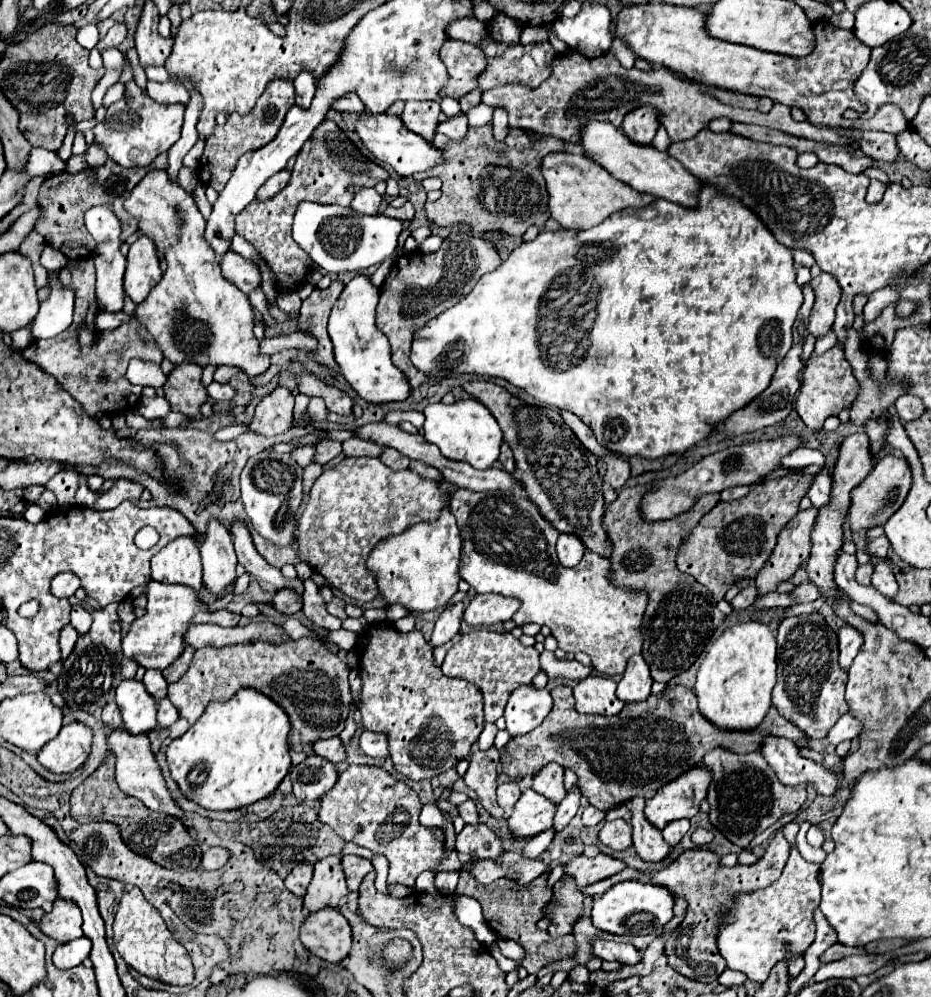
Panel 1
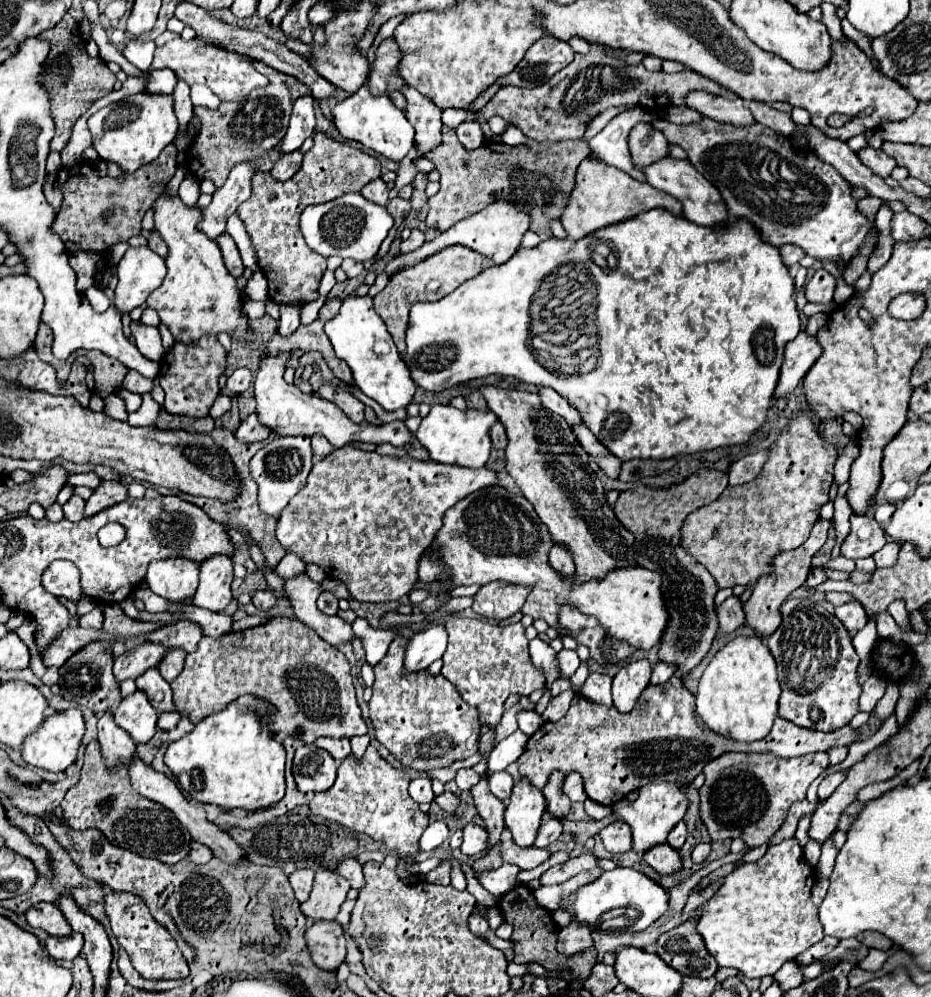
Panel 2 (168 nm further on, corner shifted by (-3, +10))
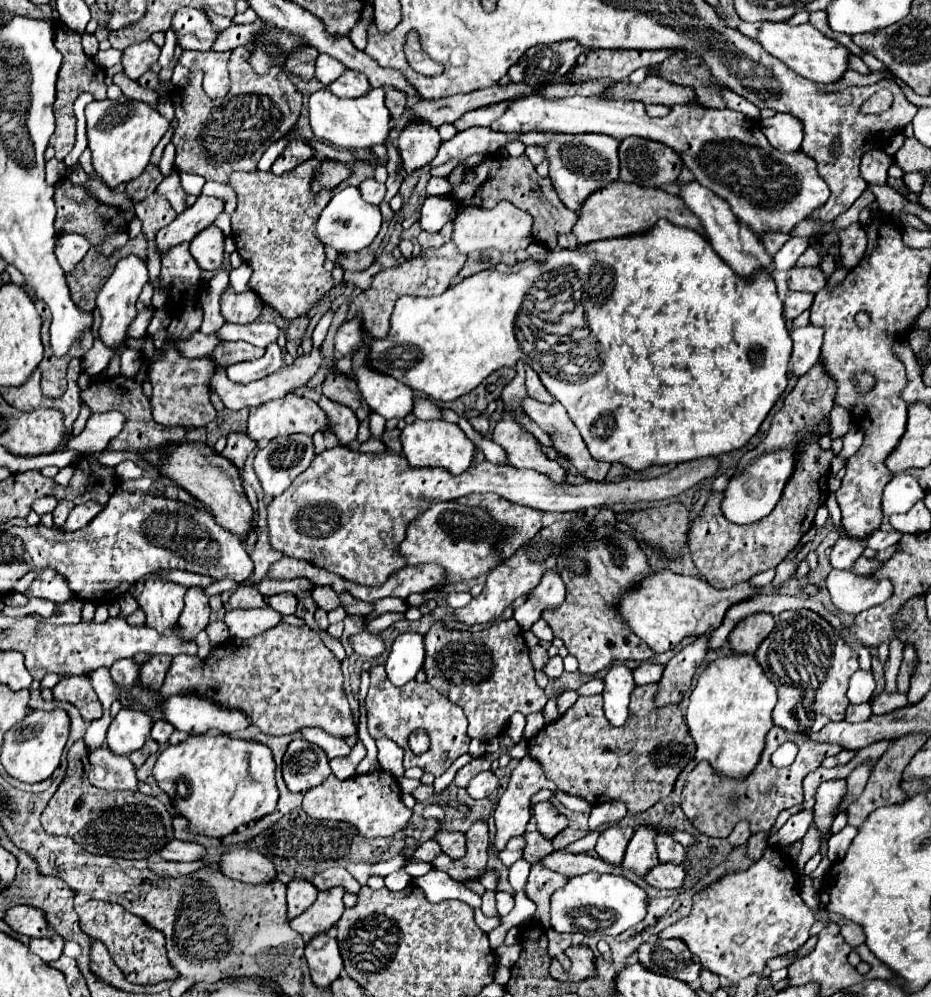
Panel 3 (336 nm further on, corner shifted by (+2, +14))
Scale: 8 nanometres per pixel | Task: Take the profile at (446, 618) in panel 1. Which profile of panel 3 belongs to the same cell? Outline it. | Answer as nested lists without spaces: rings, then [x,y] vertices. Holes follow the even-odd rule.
[[[407,631],[401,633],[393,645],[391,655],[387,659],[387,677],[393,685],[405,685],[407,681],[415,679],[417,671],[423,667],[425,661],[425,635]]]

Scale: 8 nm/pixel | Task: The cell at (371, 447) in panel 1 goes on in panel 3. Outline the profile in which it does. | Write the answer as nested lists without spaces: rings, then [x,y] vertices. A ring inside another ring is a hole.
[[[321,395],[321,399],[319,399],[319,407],[327,413],[331,431],[337,435],[339,443],[349,445],[357,437],[357,425],[359,425],[359,421],[351,413],[351,409],[347,405],[329,401],[329,397],[325,397],[325,395]]]

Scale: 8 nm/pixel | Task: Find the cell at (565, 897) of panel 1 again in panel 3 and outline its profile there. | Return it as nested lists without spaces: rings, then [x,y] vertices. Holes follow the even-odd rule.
[[[571,945],[565,955],[571,959],[571,969],[565,971],[557,959],[551,959],[551,975],[559,981],[581,981],[595,975],[593,951],[587,945]]]

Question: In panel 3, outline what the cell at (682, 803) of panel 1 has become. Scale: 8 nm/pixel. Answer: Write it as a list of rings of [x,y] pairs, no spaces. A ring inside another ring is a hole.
[[[639,825],[627,845],[627,853],[623,857],[623,865],[633,869],[639,875],[645,875],[651,867],[655,867],[657,851],[655,851],[655,837],[659,831],[653,825]]]

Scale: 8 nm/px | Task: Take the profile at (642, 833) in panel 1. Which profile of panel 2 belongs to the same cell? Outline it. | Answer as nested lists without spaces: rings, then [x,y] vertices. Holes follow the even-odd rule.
[[[658,845],[658,849],[650,849],[650,853],[644,855],[644,861],[660,875],[674,875],[682,869],[682,859],[676,849],[670,849],[670,845]]]

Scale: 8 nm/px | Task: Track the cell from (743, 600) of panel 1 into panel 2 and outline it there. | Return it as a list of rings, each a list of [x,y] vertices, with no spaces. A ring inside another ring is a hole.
[[[732,595],[718,609],[718,633],[716,633],[716,639],[736,631],[742,623],[744,623],[742,603],[740,603],[740,599],[736,595]]]

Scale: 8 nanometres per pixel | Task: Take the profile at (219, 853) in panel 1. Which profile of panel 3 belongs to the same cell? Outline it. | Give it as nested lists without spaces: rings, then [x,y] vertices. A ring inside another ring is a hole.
[[[173,839],[165,849],[159,853],[165,861],[197,861],[197,857],[205,857],[207,849],[193,841],[179,841]]]

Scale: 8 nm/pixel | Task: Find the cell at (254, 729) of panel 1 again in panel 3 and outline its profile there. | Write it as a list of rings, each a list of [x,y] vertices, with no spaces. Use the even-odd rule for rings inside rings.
[[[191,735],[189,739],[181,741],[179,745],[167,745],[165,751],[159,755],[153,777],[157,779],[159,787],[171,797],[173,807],[189,821],[193,833],[205,833],[209,837],[225,837],[233,833],[239,825],[245,825],[253,819],[261,819],[263,815],[271,813],[277,807],[279,791],[275,785],[275,761],[271,749],[261,743],[233,739],[231,735]],[[185,781],[187,795],[181,797],[177,793],[177,783]]]

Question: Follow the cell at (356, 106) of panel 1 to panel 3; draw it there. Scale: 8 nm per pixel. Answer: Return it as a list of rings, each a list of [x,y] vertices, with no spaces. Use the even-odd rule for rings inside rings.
[[[181,7],[173,15],[173,29],[183,49],[211,51],[219,31],[213,27],[209,17],[193,7]]]

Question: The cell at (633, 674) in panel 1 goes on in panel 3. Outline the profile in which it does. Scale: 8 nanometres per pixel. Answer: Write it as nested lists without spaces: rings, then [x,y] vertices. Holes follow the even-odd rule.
[[[615,663],[605,675],[605,717],[611,725],[623,725],[629,715],[629,701],[635,689],[633,669],[625,663]]]

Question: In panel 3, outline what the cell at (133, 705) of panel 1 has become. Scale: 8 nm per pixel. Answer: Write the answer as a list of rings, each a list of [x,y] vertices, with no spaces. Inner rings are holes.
[[[121,709],[107,731],[107,745],[113,753],[129,755],[143,747],[149,731],[153,727],[153,719],[139,709]]]

